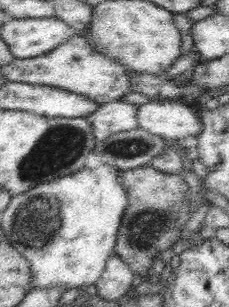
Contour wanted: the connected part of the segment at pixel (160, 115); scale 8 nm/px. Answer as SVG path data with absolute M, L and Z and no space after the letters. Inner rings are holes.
M170 99L139 105L136 121L139 128L168 141L183 142L188 137L198 138L204 127L192 108Z

